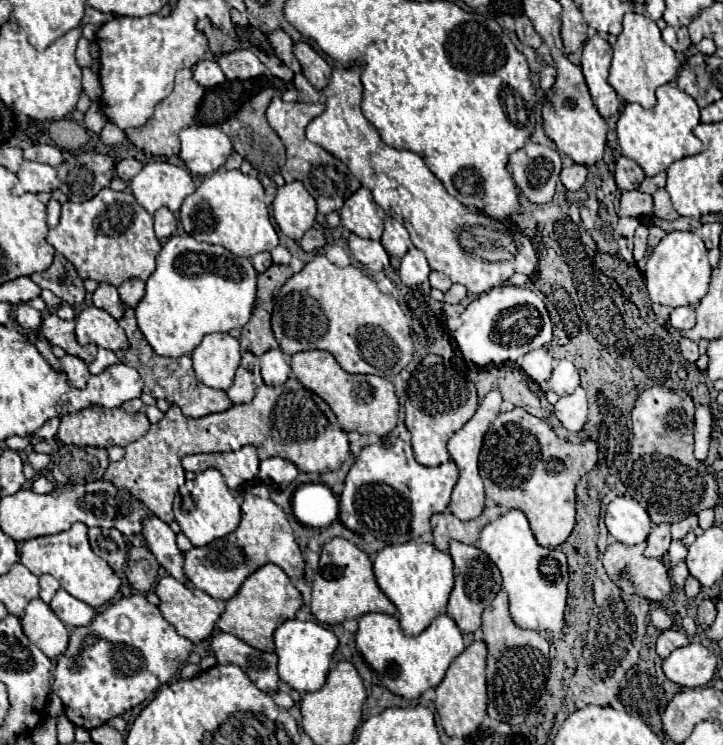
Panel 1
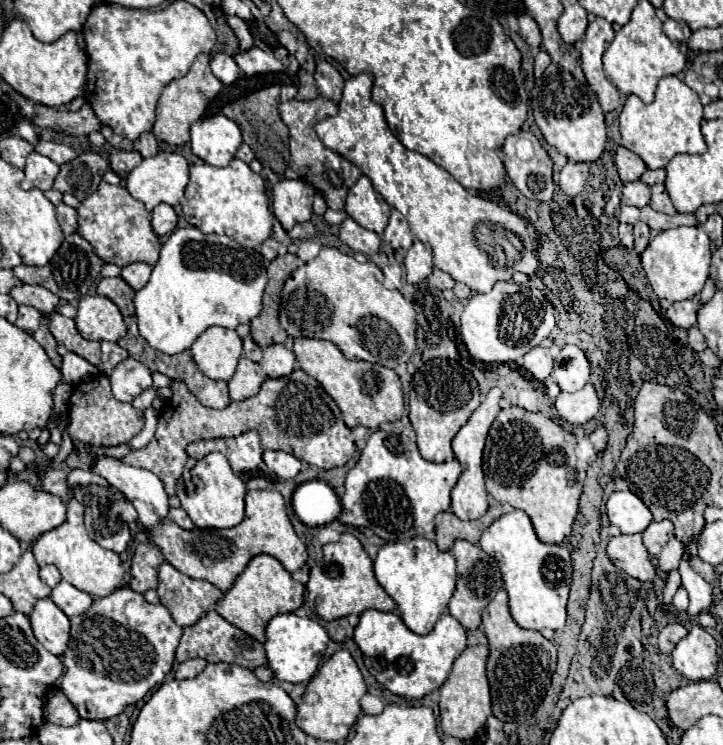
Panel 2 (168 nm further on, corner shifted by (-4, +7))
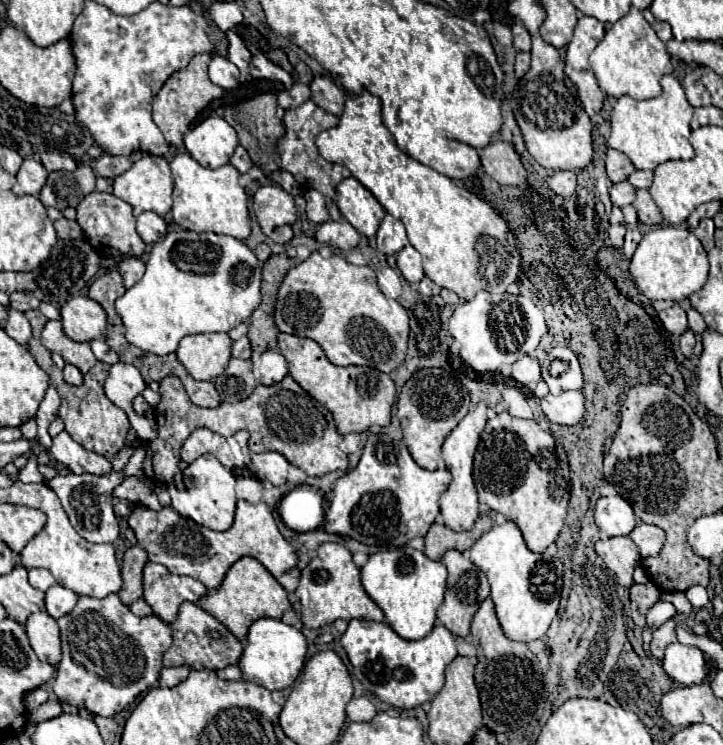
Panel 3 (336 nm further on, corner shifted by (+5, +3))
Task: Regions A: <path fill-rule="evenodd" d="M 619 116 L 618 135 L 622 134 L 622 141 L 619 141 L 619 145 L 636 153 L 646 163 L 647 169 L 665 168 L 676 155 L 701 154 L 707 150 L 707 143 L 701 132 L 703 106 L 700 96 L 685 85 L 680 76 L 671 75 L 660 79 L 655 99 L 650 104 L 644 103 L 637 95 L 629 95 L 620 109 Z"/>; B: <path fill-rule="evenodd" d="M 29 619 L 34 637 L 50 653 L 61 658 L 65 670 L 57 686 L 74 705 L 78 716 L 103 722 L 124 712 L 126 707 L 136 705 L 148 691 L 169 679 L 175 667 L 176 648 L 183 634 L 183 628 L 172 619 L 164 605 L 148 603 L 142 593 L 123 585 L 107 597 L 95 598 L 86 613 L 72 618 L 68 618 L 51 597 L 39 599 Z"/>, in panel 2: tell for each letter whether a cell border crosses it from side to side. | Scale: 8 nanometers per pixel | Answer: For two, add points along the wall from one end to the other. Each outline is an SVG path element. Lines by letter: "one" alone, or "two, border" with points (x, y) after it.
A: one
B: two, border (70, 618), (69, 638), (66, 648), (60, 656)

